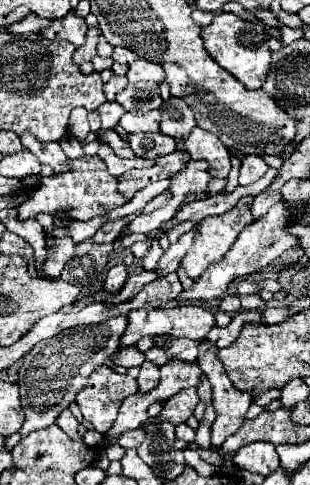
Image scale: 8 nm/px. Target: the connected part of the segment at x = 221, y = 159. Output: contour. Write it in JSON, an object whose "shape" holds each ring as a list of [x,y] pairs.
{"shape":[[[196,126],[184,140],[184,150],[192,156],[192,160],[208,160],[212,176],[216,178],[228,176],[230,152],[214,134],[208,134],[206,130],[200,130]]]}

